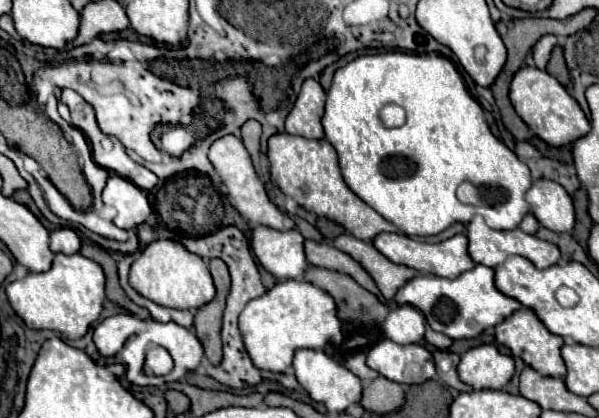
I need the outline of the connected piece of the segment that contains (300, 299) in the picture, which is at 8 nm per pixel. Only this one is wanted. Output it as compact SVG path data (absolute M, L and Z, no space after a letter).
M296 279L280 281L264 295L252 299L240 313L240 333L256 367L274 373L282 373L292 365L292 355L298 347L366 347L366 343L374 341L370 333L346 339L332 299L312 283Z

